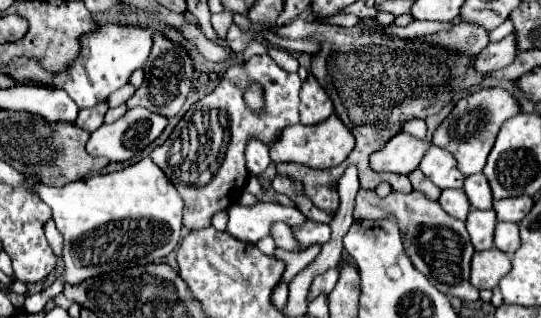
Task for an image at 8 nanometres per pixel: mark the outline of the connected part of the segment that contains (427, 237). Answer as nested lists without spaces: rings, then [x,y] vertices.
[[[360,190],[356,196],[356,208],[354,208],[356,220],[358,220],[358,214],[362,220],[384,220],[386,216],[394,216],[404,238],[404,250],[408,258],[412,260],[414,268],[426,274],[426,278],[432,284],[436,284],[436,288],[442,290],[444,294],[450,296],[452,292],[478,292],[468,282],[474,248],[468,238],[466,224],[448,216],[438,202],[424,198],[416,190],[412,190],[410,194],[390,192],[382,200],[374,194],[374,190]]]

